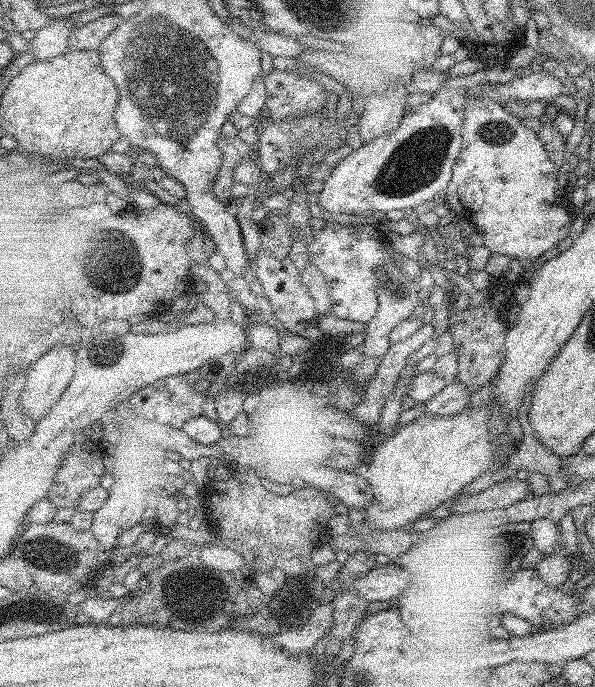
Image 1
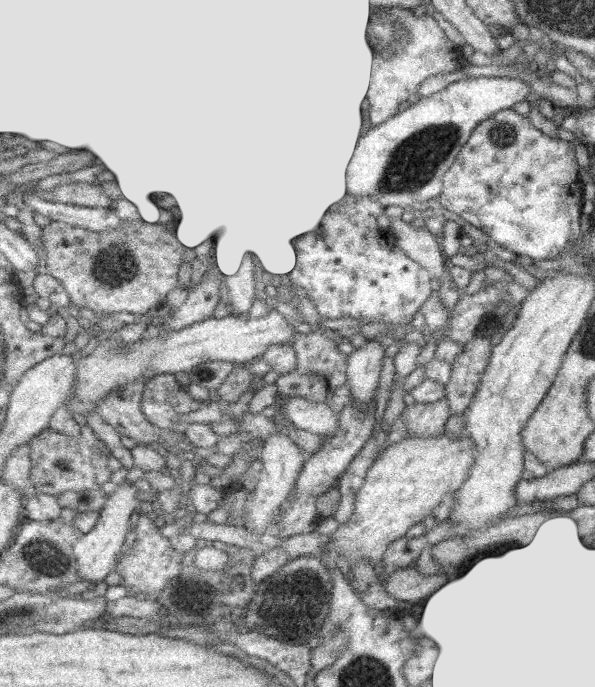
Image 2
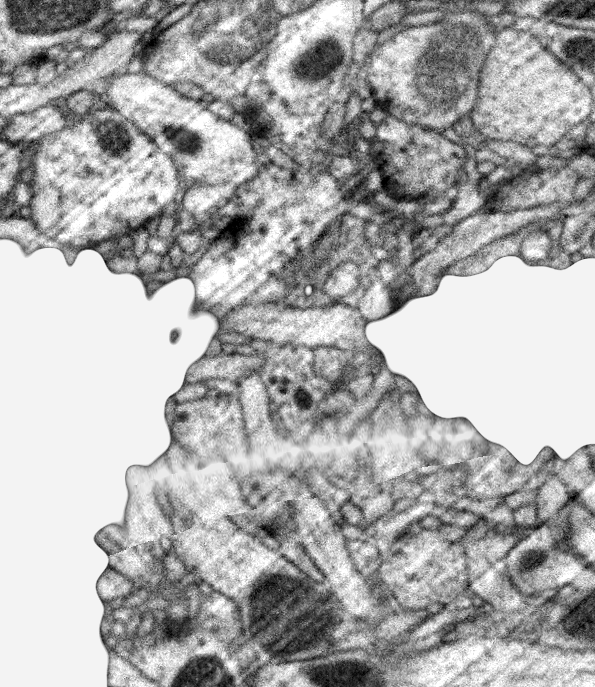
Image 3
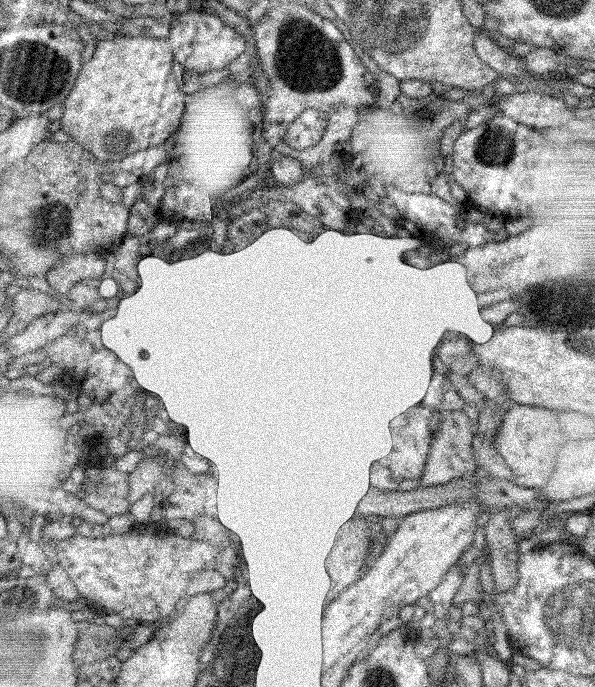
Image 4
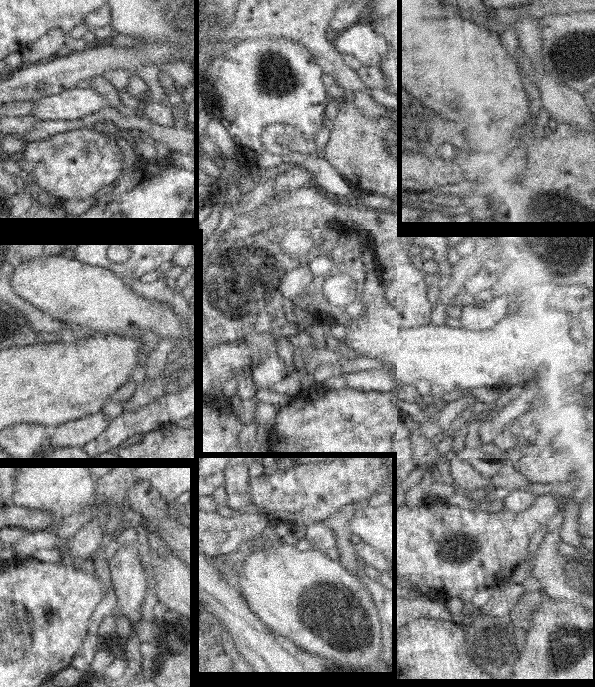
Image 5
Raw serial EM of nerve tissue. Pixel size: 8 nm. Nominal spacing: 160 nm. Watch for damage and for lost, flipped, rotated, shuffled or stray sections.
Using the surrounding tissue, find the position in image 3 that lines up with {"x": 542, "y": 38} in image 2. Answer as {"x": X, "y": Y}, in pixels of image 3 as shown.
{"x": 74, "y": 34}

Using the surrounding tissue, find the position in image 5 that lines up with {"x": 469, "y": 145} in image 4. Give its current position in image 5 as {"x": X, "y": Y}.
{"x": 114, "y": 139}

